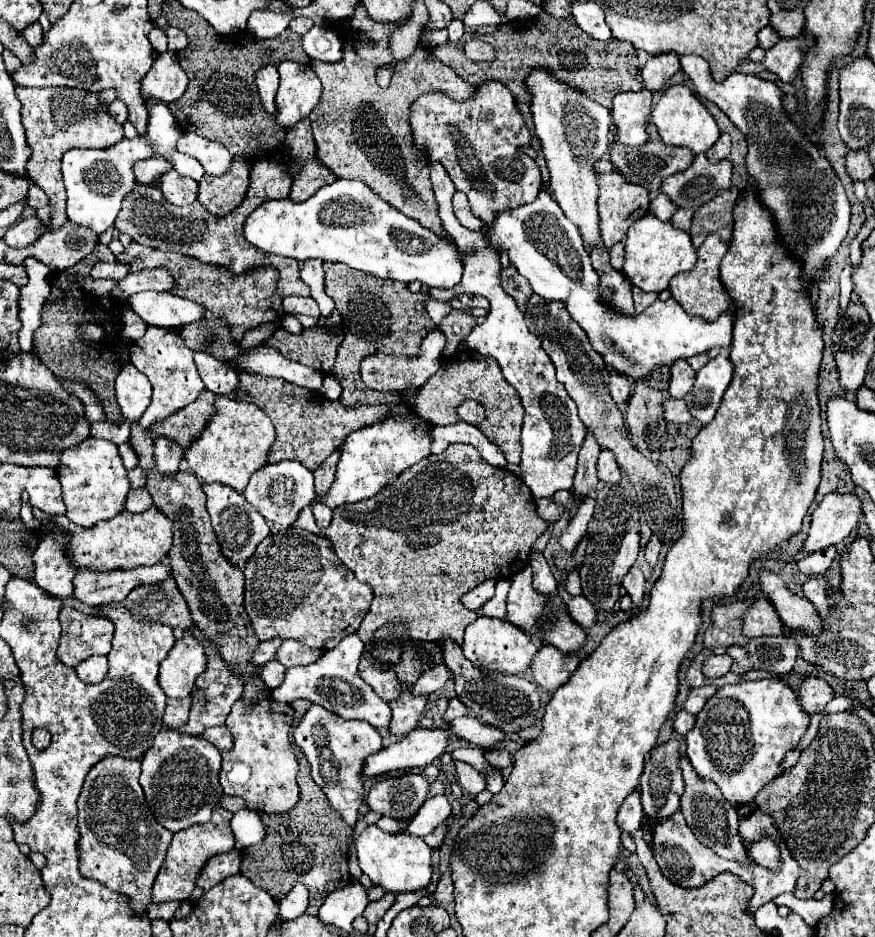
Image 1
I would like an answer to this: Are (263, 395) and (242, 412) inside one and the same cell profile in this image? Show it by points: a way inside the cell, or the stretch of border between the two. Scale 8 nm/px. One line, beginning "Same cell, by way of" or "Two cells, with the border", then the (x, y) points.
Two cells, with the border (231, 396), (235, 400), (255, 403), (272, 420), (275, 427), (276, 440), (268, 455), (268, 463)

